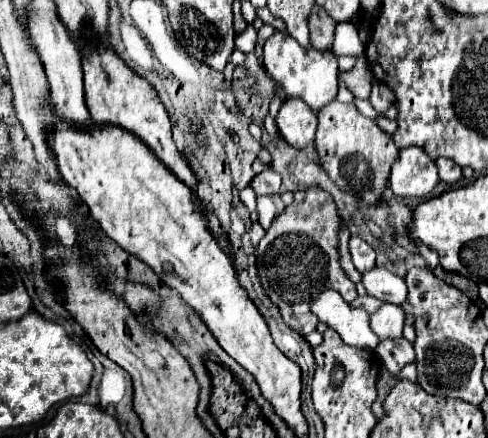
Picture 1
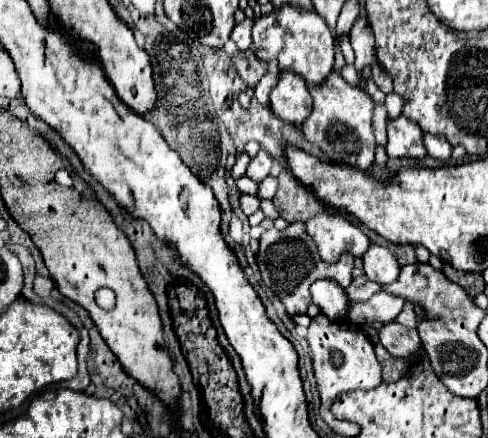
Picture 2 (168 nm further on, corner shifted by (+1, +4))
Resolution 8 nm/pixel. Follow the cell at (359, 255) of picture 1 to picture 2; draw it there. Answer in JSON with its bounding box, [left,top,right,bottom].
[305,215,371,261]

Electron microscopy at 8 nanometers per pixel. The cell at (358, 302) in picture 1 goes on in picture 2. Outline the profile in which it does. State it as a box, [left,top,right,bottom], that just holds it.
[345,275,381,303]

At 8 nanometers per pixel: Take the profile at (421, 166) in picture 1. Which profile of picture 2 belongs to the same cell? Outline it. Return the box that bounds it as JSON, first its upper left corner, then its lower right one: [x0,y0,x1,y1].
[387,117,427,159]

